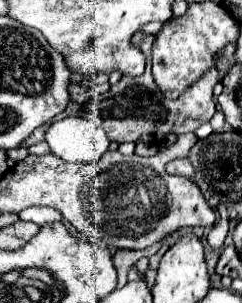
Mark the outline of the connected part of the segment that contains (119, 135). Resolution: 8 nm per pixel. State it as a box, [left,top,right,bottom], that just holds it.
[58,33,222,143]

